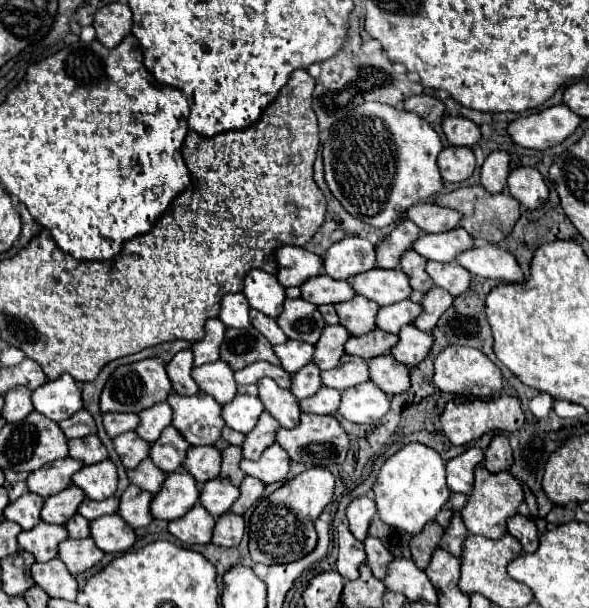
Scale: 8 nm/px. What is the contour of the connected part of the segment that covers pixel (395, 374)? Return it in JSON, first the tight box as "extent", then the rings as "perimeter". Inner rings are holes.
{"extent":[368,356,410,394],"perimeter":[[[380,356],[368,360],[370,372],[372,372],[372,382],[376,382],[386,394],[402,394],[404,390],[410,388],[410,370],[408,366],[396,362],[396,358]]]}

